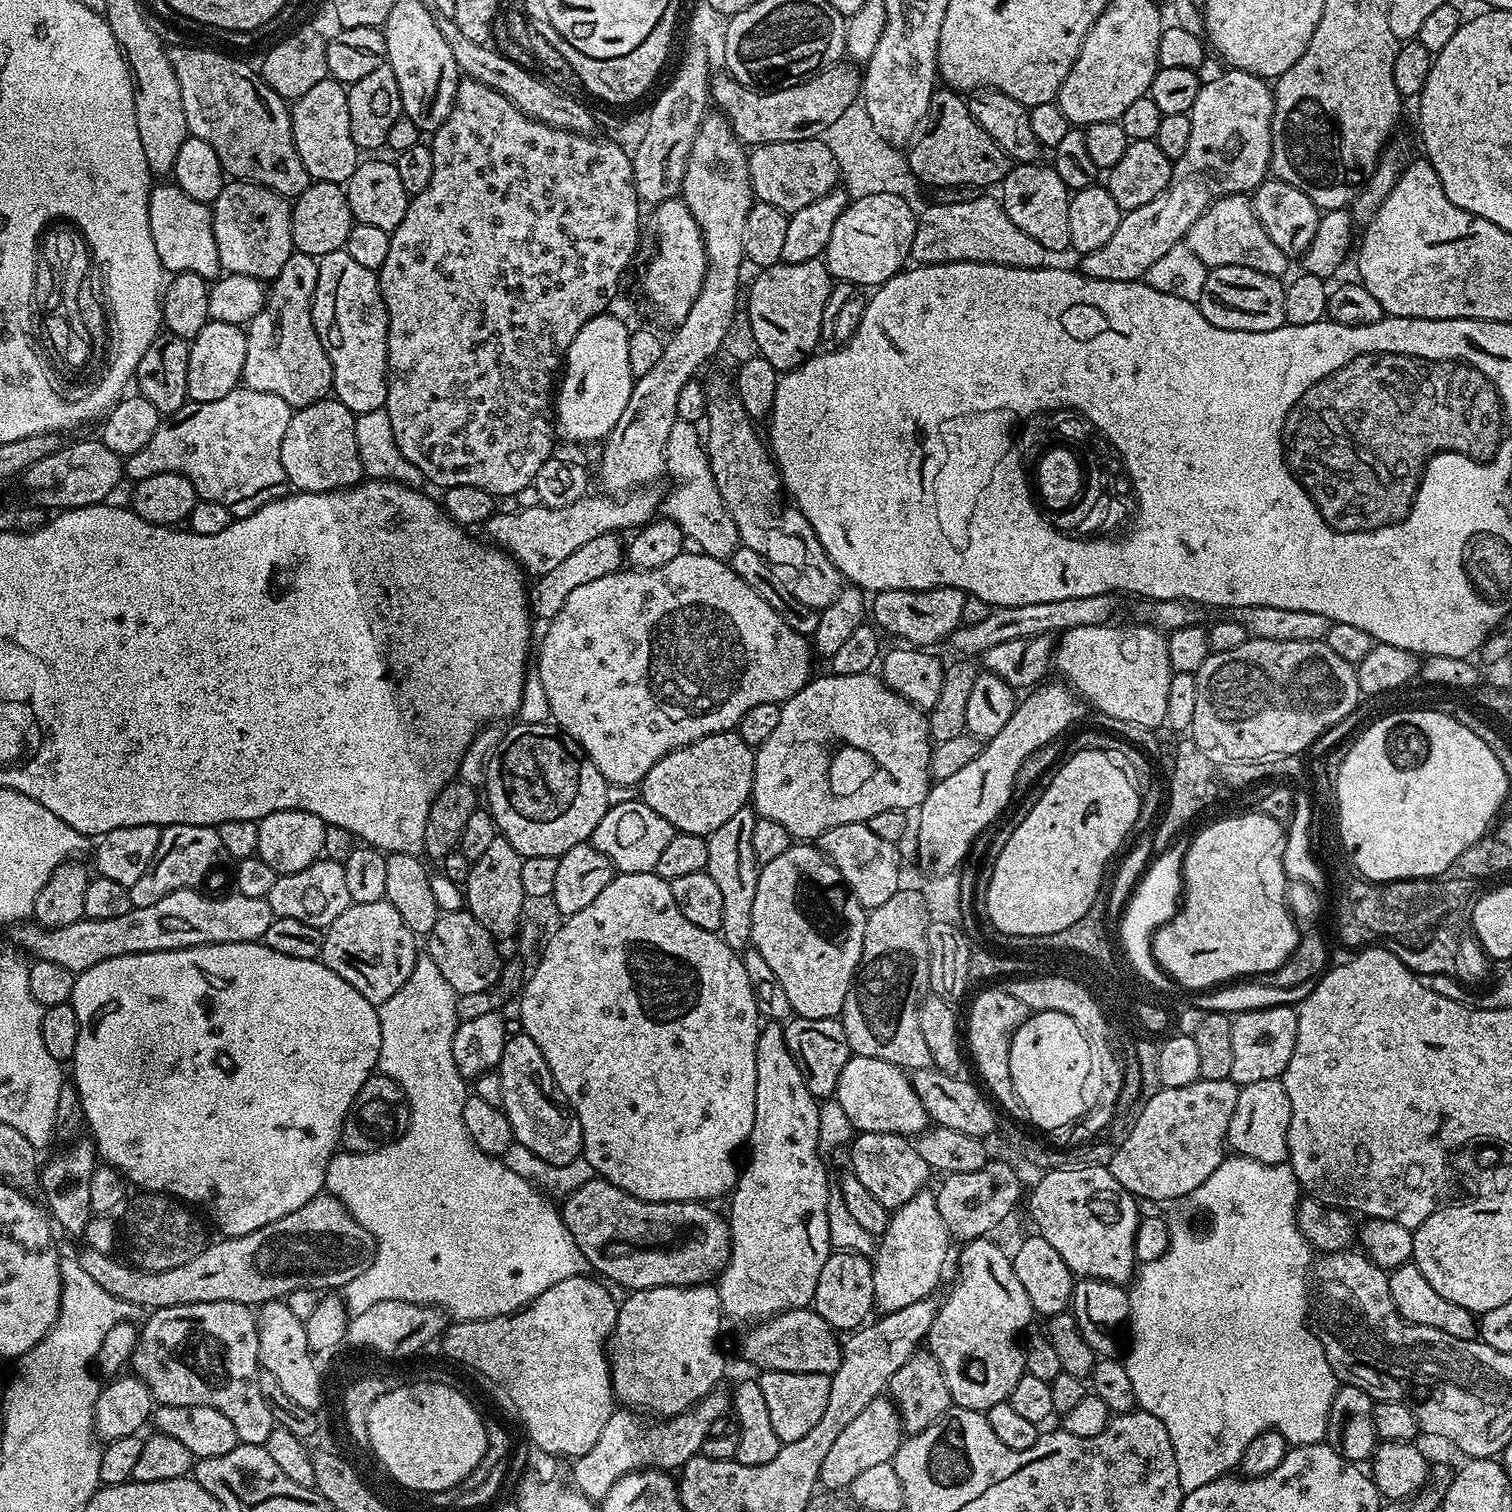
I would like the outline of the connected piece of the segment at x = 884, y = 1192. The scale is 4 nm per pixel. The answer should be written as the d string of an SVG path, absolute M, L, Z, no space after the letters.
M861 1132L853 1135L850 1141L851 1148L851 1172L860 1179L862 1186L866 1186L866 1190L870 1190L870 1195L878 1198L878 1202L882 1202L882 1206L889 1210L906 1206L910 1198L929 1187L928 1163L922 1159L922 1154L918 1154L915 1143L909 1137L881 1132Z

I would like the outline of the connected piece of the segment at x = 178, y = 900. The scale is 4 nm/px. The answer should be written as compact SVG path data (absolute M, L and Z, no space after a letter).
M183 888L158 898L154 906L131 908L118 918L85 918L61 928L44 928L35 922L20 922L15 925L16 940L29 957L32 955L37 961L57 963L73 974L90 970L90 966L98 966L98 962L126 954L197 948L203 944L250 944L263 941L266 929L274 919L267 899L231 895L203 896L196 888Z

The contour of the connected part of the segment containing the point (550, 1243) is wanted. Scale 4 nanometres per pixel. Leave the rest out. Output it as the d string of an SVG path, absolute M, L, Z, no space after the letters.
M426 954L416 957L414 970L410 970L410 978L398 991L386 1002L378 1006L380 1025L382 1026L382 1050L380 1051L379 1071L390 1077L406 1094L408 1099L408 1128L398 1139L382 1148L376 1148L373 1152L346 1152L337 1151L328 1162L328 1169L324 1175L324 1187L327 1195L340 1200L347 1212L376 1239L376 1252L372 1255L370 1266L362 1270L358 1278L354 1278L342 1289L342 1299L345 1308L352 1316L362 1314L362 1310L370 1310L370 1306L378 1302L390 1302L401 1300L402 1302L414 1302L426 1304L443 1310L453 1321L457 1320L485 1320L486 1318L498 1318L508 1316L511 1312L517 1312L519 1308L529 1304L538 1294L546 1294L550 1286L562 1282L566 1278L589 1275L590 1269L586 1254L578 1250L578 1242L566 1230L564 1220L560 1217L557 1205L539 1188L535 1188L526 1178L518 1178L510 1166L506 1166L499 1156L487 1156L466 1134L466 1122L462 1122L462 1106L466 1106L466 1098L470 1095L469 1085L464 1076L458 1074L458 1066L454 1066L454 1034L456 1033L456 991L442 978L442 970L438 970L438 962L431 960Z

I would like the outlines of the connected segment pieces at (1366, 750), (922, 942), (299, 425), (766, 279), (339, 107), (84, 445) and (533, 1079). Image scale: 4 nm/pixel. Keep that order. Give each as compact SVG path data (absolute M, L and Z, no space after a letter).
M1412 708L1409 712L1392 712L1389 716L1376 718L1373 725L1363 729L1353 743L1349 743L1348 753L1341 764L1338 778L1334 785L1337 794L1336 806L1343 809L1343 826L1345 843L1343 851L1347 855L1356 857L1356 863L1360 867L1356 870L1363 879L1373 882L1391 882L1394 880L1422 880L1425 878L1440 878L1445 875L1444 871L1448 867L1455 865L1459 861L1460 855L1467 848L1474 846L1483 836L1488 835L1493 827L1494 821L1501 815L1500 807L1504 804L1504 799L1508 796L1508 785L1510 779L1503 769L1502 762L1498 760L1498 755L1490 750L1490 746L1474 730L1470 730L1455 715L1444 712L1431 712L1428 708Z
M901 887L900 891L894 894L894 898L882 902L882 906L868 912L866 938L862 942L860 966L852 978L852 985L848 988L842 1013L842 1023L846 1030L848 1045L855 1055L878 1058L882 1062L890 1062L905 1070L933 1067L930 1049L926 1046L918 1023L920 1001L930 988L928 983L930 954L926 942L929 923L926 898L919 887Z
M325 398L305 408L295 409L290 418L290 426L286 426L286 434L282 438L282 470L286 470L289 485L298 492L333 492L339 488L353 488L359 484L364 471L358 458L358 445L354 438L354 422L357 413L350 411L335 398Z
M817 258L806 262L783 262L761 268L755 273L757 276L752 280L752 289L747 289L746 304L748 300L748 328L752 331L752 340L756 343L755 351L770 362L778 370L797 368L803 364L809 356L817 351L816 343L822 340L822 314L826 310L826 302L832 293L833 278L828 273L828 266L823 259Z
M323 80L316 83L311 90L306 90L302 98L295 100L290 111L294 146L298 150L298 158L302 158L302 166L306 166L309 177L313 181L347 185L358 163L358 149L350 134L348 88L339 80Z
M92 438L65 443L54 454L42 458L42 462L34 462L34 466L22 473L18 483L28 491L34 503L56 508L52 510L67 510L105 503L124 479L124 460L100 439Z
M509 1035L498 1071L502 1078L502 1107L512 1127L513 1141L526 1146L526 1150L534 1150L538 1158L554 1162L554 1166L566 1166L566 1162L581 1159L582 1126L554 1082L550 1066L546 1066L546 1058L542 1058L542 1050L534 1046L529 1036Z

